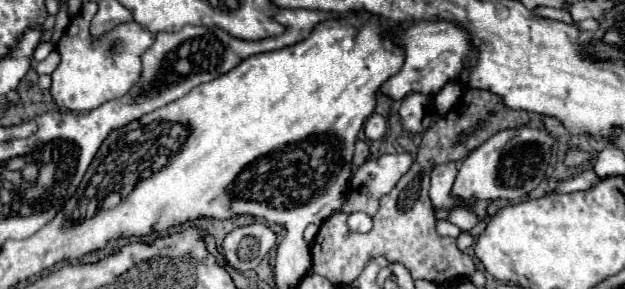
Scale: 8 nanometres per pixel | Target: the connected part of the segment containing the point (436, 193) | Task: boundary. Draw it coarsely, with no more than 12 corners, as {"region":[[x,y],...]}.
{"region":[[454,162],[432,170],[430,200],[438,210],[472,206],[452,196]]}

